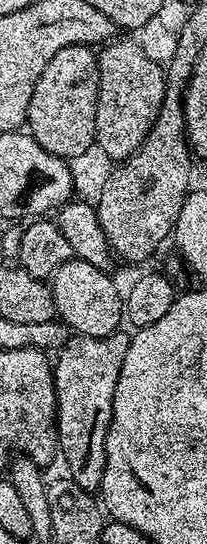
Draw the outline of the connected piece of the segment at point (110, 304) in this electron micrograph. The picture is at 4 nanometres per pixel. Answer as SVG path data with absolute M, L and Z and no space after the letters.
M69 259L56 269L56 273L49 280L52 301L54 302L55 316L65 323L75 335L84 337L108 337L119 330L124 323L124 295L116 284L110 280L111 276L105 271L96 269L96 265L88 265L88 261L83 259Z

